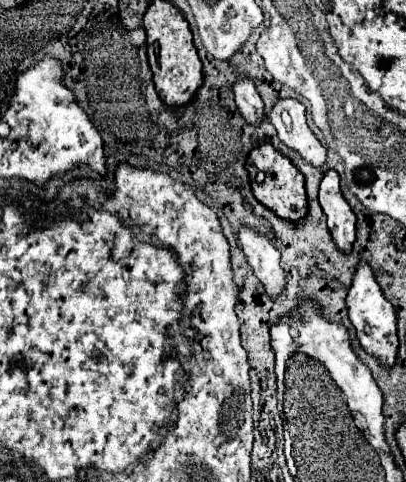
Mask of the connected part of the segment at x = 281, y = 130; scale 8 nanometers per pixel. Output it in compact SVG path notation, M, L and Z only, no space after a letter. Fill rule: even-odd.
M276 97L276 103L268 113L268 119L278 131L278 137L288 147L296 149L308 163L318 167L326 161L326 149L320 145L320 141L306 123L304 103L292 97Z

